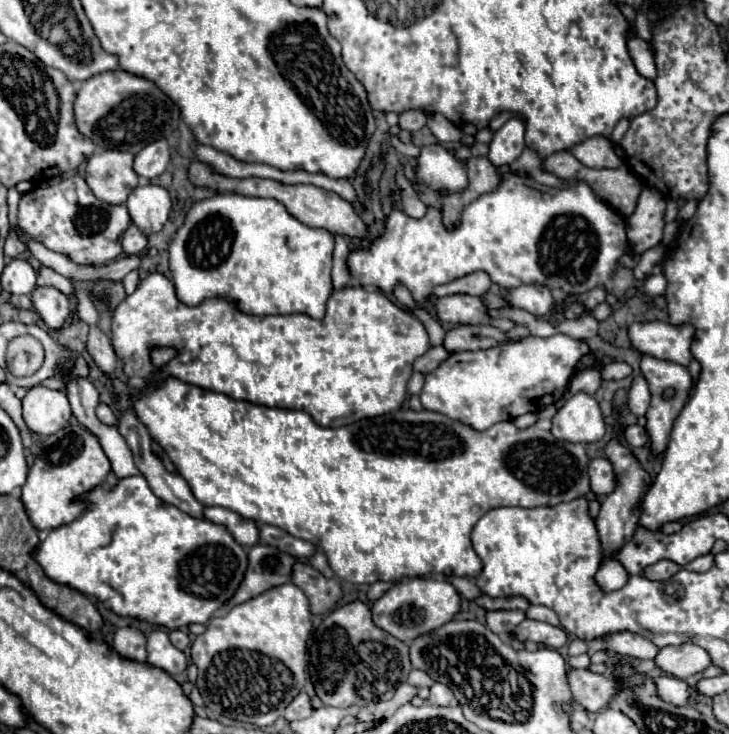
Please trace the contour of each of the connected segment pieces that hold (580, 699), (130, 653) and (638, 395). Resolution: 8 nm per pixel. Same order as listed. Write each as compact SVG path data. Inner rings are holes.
M571 669L569 685L573 703L567 705L567 711L571 711L573 705L581 705L587 711L601 711L611 703L611 697L617 691L617 683L611 677L597 675L587 669Z
M131 627L119 629L115 633L115 639L113 639L113 649L125 659L139 661L139 663L147 661L145 635L141 631L137 631L137 629L131 629Z
M635 375L631 389L627 391L627 407L635 415L645 415L651 401L651 393L643 375Z

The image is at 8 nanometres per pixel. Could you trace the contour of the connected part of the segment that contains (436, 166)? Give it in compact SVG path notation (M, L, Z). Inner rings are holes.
M427 145L421 149L415 167L415 181L437 193L459 193L467 187L467 167L445 145Z

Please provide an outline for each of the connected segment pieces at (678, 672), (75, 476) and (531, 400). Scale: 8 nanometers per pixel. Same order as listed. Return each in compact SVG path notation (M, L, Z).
M683 643L677 647L659 649L655 657L655 665L667 675L673 675L677 679L687 679L709 667L711 659L707 657L707 651L701 649L699 645Z
M67 425L57 433L43 437L35 443L33 465L25 485L21 487L21 503L27 511L27 517L35 529L53 529L77 519L85 503L73 501L77 495L105 483L111 463L101 449L97 437L83 425Z
M557 333L547 339L525 337L515 343L507 343L507 345L499 345L499 347L491 347L483 351L451 353L447 361L443 361L435 371L425 375L425 385L419 397L425 409L443 413L447 417L455 417L457 421L463 421L471 425L473 429L489 429L491 425L499 421L511 421L523 413L537 413L545 405L561 399L569 387L577 361L585 353L589 353L589 345L585 341L577 341L563 333Z

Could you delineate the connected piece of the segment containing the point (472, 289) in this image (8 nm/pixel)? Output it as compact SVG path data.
M475 271L475 273L469 273L465 277L455 279L451 283L437 285L431 291L431 295L433 297L445 297L445 295L451 295L451 293L467 293L467 295L481 297L483 293L489 291L491 285L493 285L493 281L491 281L491 277L485 271Z

